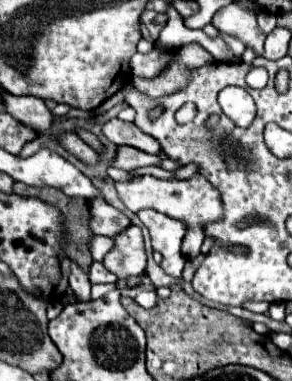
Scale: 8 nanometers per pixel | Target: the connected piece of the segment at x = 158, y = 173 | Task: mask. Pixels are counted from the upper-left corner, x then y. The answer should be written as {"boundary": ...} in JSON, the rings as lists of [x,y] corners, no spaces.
{"boundary":[[[148,166],[143,167],[142,169],[137,169],[134,171],[131,171],[132,174],[142,176],[142,175],[152,175],[159,179],[174,179],[173,172],[166,171],[160,167],[157,166]]]}

